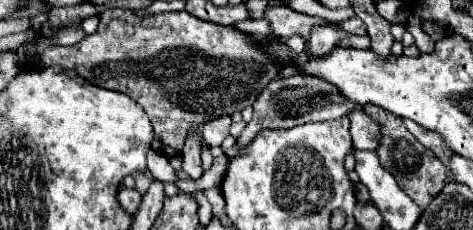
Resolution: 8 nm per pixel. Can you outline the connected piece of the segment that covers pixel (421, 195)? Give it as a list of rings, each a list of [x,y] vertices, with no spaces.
[[[365,105],[363,111],[381,125],[381,141],[377,147],[377,155],[381,159],[381,165],[395,177],[397,185],[419,205],[419,207],[427,207],[433,197],[443,189],[445,181],[447,181],[447,169],[441,161],[437,161],[437,157],[423,147],[403,125],[401,117],[395,117],[395,113],[389,113],[383,107],[377,105]]]

